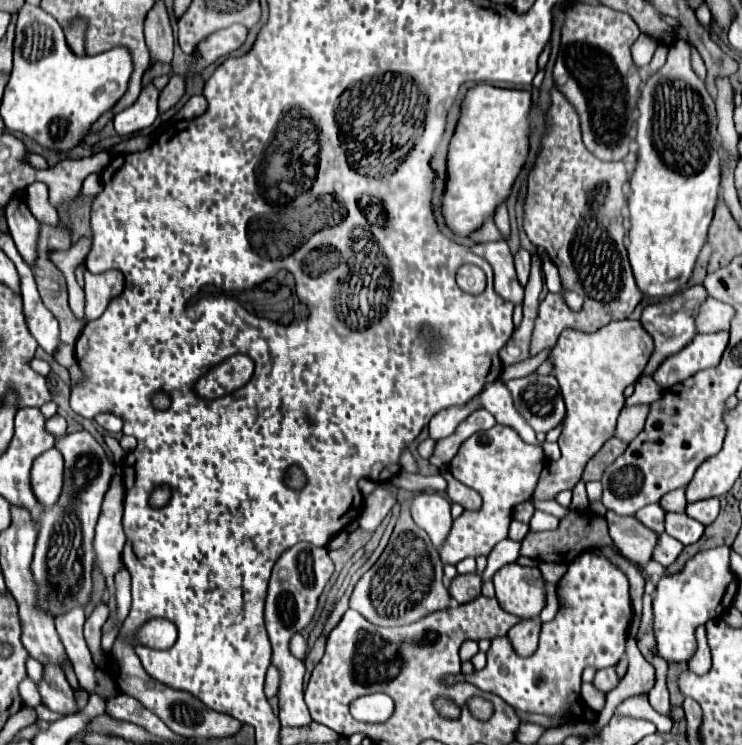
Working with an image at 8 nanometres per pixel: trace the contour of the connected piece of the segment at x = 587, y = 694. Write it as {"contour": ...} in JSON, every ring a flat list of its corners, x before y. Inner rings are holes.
{"contour":[[582,683,582,699,594,709,594,711,602,711,604,703,606,703,606,693,598,691,592,683]]}

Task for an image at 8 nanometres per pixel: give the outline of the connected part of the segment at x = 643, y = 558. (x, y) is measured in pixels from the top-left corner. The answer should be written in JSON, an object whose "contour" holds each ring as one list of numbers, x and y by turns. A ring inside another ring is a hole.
{"contour":[[614,511,606,513,606,521,608,521,612,543,616,545,620,555,624,555,636,565,644,565,652,559,652,551,658,539,656,533,640,525,636,517,620,517]]}

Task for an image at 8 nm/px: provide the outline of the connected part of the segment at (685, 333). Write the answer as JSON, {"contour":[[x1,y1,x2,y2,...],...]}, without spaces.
{"contour":[[694,285,694,287,688,287,686,291,674,295,674,297,668,297,668,299,662,299,658,303,652,303,648,305,644,311,642,311,642,317,640,317,640,323,642,327,648,331,648,335,652,335,654,339,654,353,644,369,644,375,652,375,656,371,656,367,668,357,668,355,674,355,678,353,680,349,684,349,696,335,696,325,694,325,694,319,696,319,696,313,698,313,698,307,700,303,706,299,706,289,702,285]]}

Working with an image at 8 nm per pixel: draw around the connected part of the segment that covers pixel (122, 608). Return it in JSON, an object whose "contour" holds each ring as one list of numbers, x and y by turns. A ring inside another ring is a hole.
{"contour":[[124,565,116,573,116,591,118,591,118,619,126,619,130,611,130,573]]}

